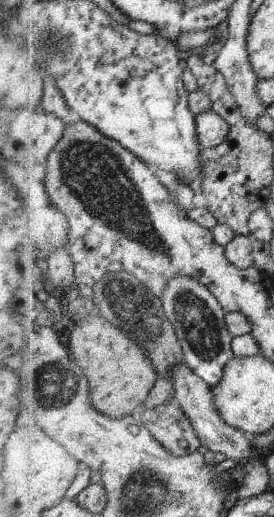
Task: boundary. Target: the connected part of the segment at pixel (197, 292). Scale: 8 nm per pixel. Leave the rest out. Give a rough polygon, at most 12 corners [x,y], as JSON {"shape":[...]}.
{"shape":[[175,276],[162,300],[189,366],[213,388],[237,357],[228,313]]}

